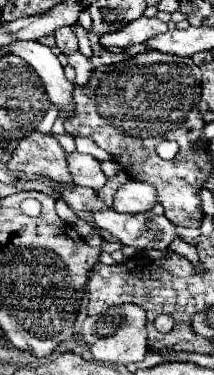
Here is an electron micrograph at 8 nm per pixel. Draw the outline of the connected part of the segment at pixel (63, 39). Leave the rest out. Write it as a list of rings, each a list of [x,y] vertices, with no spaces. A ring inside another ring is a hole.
[[[60,27],[56,33],[56,45],[62,49],[62,51],[76,51],[78,49],[78,39],[72,31],[72,27]]]

